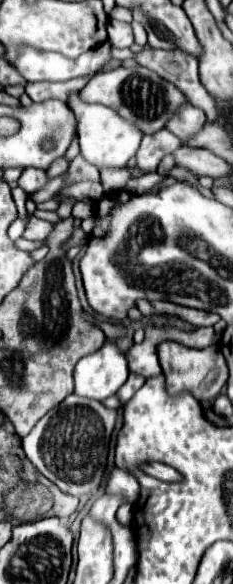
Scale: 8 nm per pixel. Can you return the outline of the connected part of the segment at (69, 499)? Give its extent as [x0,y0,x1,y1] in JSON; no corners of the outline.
[47,485,79,517]

